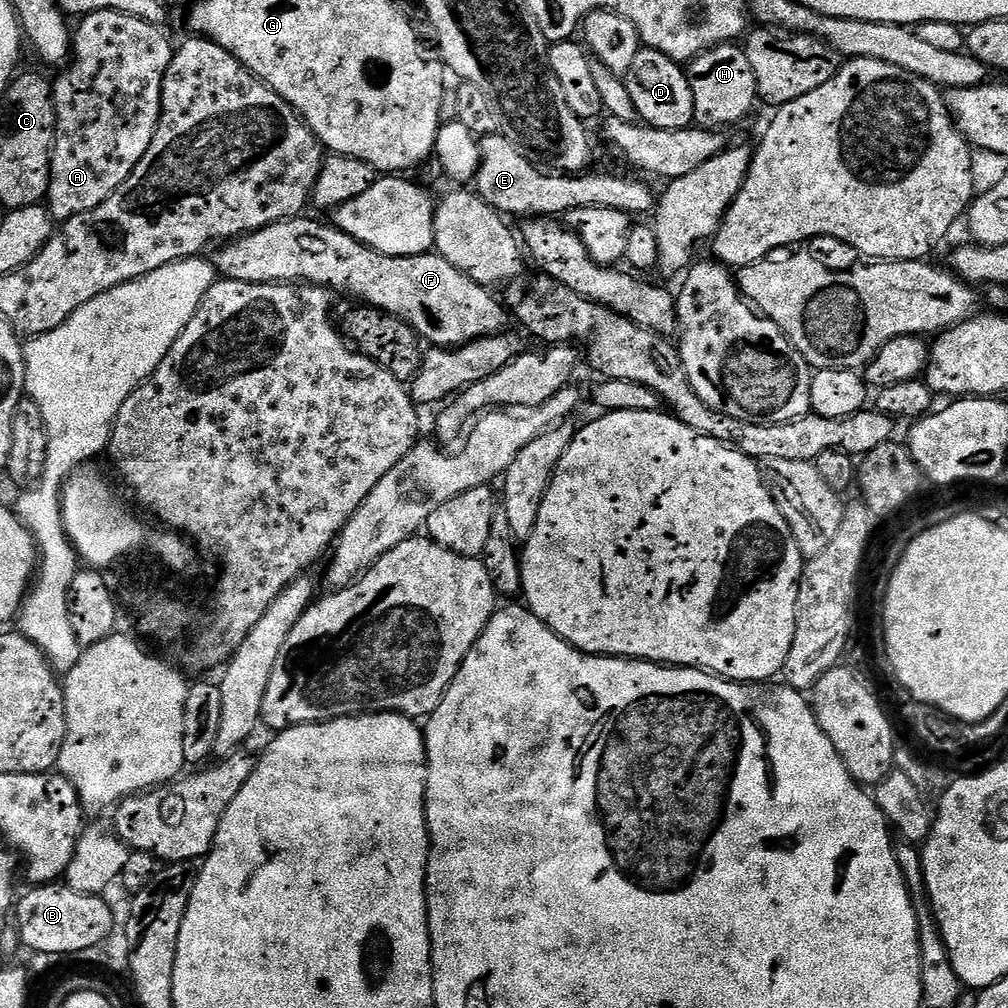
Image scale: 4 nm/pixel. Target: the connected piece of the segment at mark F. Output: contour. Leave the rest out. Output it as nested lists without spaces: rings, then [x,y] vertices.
[[[301,214],[293,216],[290,220],[282,222],[274,222],[270,226],[266,226],[262,230],[254,230],[245,236],[238,236],[235,240],[229,240],[219,249],[220,252],[214,256],[214,263],[217,273],[225,280],[237,280],[238,282],[246,282],[247,284],[299,284],[307,282],[315,284],[319,287],[331,290],[333,293],[349,292],[352,296],[357,296],[357,301],[363,302],[365,305],[371,306],[379,311],[386,312],[390,316],[397,316],[399,320],[404,320],[415,330],[416,335],[423,338],[429,345],[437,348],[459,348],[461,344],[469,344],[472,340],[477,340],[483,336],[495,336],[496,333],[505,331],[508,316],[504,313],[504,308],[491,296],[489,289],[483,284],[474,282],[466,274],[462,274],[462,270],[458,270],[454,266],[450,266],[450,262],[446,262],[446,258],[442,258],[439,254],[425,254],[422,256],[387,256],[381,252],[374,251],[373,248],[367,248],[362,242],[358,242],[350,234],[346,234],[341,228],[333,226],[331,223],[323,224],[320,220],[307,220],[307,215]]]

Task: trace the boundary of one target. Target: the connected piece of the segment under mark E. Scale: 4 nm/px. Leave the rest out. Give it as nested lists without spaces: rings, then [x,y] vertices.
[[[504,134],[486,136],[480,140],[480,168],[476,172],[474,188],[491,208],[519,218],[556,218],[573,208],[609,208],[636,216],[638,212],[651,213],[658,203],[657,193],[652,193],[650,185],[628,176],[553,174],[540,168],[535,168]]]

